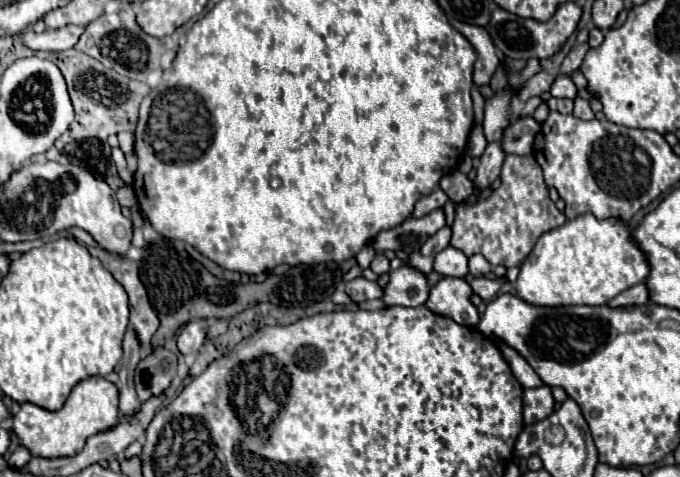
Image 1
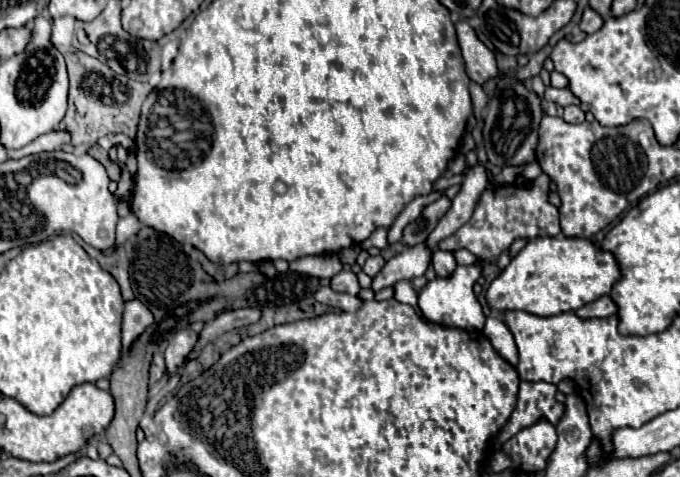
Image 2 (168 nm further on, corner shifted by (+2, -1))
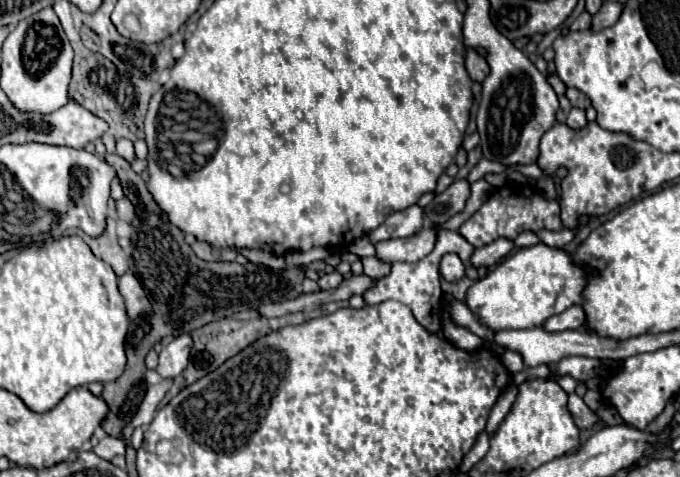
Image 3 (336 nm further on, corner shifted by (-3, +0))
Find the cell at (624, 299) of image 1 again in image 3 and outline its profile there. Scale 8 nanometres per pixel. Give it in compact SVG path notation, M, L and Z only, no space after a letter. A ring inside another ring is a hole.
M572 305L564 313L550 317L544 323L544 329L552 331L552 333L560 333L560 331L568 331L568 329L580 329L584 323L586 323L584 307L582 305Z

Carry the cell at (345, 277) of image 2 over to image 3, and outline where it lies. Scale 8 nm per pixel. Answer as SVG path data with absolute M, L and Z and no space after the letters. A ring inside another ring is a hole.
M332 271L332 273L322 275L322 277L320 277L320 281L318 281L318 285L320 285L322 289L336 289L336 287L338 287L342 281L344 281L344 277L342 277L340 273Z

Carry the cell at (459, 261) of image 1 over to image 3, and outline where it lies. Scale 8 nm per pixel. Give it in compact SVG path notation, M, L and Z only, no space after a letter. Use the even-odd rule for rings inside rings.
M454 253L444 255L442 261L440 261L440 273L442 273L442 277L446 281L458 281L458 279L462 279L464 277L464 265L462 265L460 257L454 255Z

